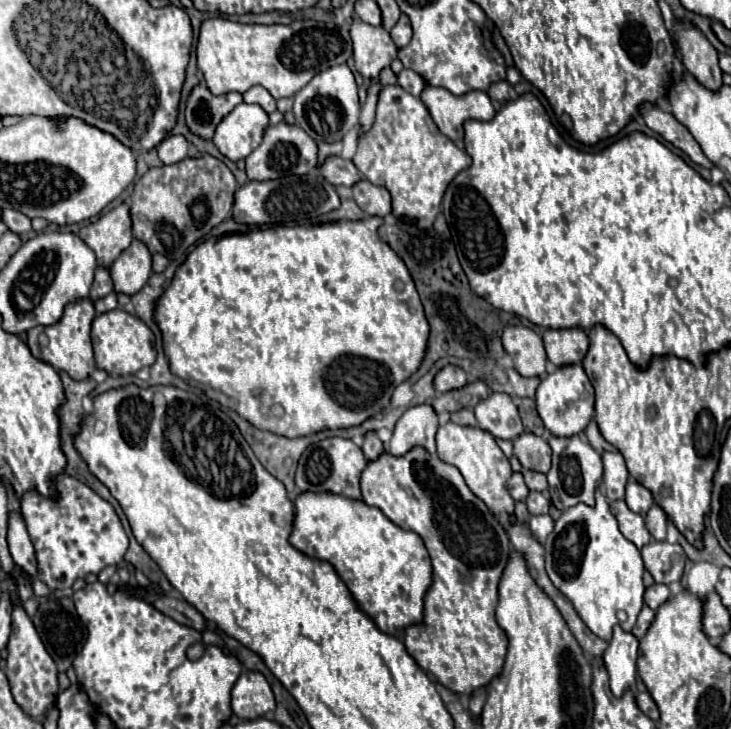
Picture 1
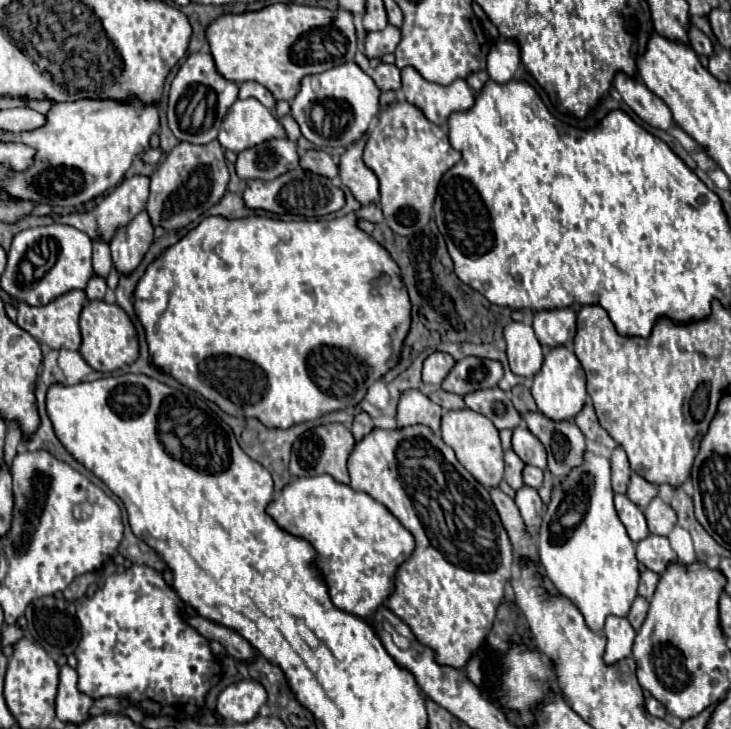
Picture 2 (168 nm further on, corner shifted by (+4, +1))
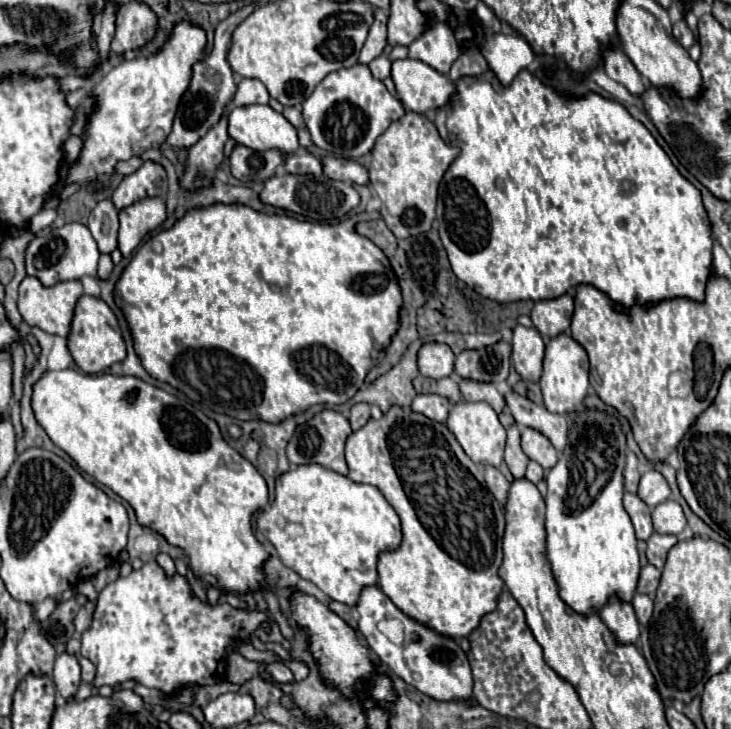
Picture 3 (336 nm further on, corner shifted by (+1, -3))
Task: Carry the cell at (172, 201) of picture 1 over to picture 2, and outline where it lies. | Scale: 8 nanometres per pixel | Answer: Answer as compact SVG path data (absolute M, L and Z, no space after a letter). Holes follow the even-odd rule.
M211 141L207 145L179 143L151 175L149 199L145 205L151 225L163 227L165 231L179 231L187 227L223 199L227 183L229 171L219 141Z

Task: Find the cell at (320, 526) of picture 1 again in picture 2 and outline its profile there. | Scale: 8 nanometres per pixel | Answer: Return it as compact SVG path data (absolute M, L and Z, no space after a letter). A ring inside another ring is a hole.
M319 475L319 477L299 477L293 479L281 493L279 499L275 499L267 507L267 515L273 517L273 521L287 533L301 537L309 541L317 555L319 555L319 567L325 575L327 587L331 601L361 619L371 619L377 609L385 603L385 599L393 593L395 589L395 569L399 563L407 561L407 557L415 549L415 539L413 535L373 497L367 493L353 491L349 485L337 483L329 475Z

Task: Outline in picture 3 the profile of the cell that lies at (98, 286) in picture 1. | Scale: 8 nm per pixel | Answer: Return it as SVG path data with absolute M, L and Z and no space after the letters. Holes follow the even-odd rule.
M102 199L92 209L88 229L96 239L100 253L112 253L118 247L118 209L112 199Z

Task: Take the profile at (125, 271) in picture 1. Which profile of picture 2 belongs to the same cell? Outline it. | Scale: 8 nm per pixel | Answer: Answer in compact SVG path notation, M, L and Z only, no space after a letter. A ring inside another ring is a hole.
M145 211L133 217L133 221L119 229L111 239L111 257L119 275L131 275L143 261L153 241L153 227Z

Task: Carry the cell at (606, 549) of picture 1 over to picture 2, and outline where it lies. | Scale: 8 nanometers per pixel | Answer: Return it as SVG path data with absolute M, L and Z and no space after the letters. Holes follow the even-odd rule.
M585 453L585 463L555 487L539 531L539 559L557 591L585 617L591 631L603 631L609 615L627 617L639 585L635 545L613 507L609 459Z

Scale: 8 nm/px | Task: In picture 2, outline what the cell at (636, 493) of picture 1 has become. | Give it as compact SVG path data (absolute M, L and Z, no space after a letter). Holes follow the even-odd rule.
M637 473L631 475L629 487L627 487L627 497L629 497L635 505L639 505L641 509L645 509L655 495L657 495L657 487L655 487L653 483L645 481L645 479L643 479L641 475L637 475Z

